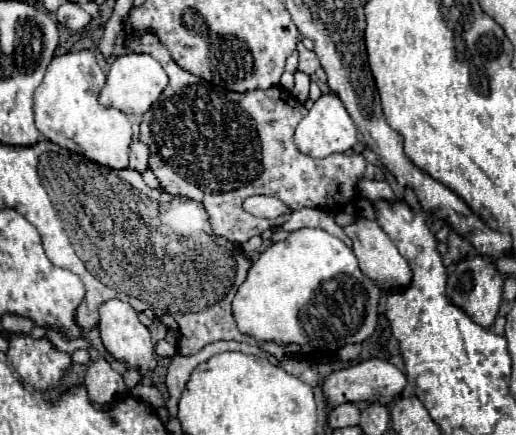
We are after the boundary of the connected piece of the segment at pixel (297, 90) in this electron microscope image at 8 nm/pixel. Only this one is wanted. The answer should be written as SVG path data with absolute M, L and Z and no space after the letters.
M297 71L294 74L294 88L291 91L292 96L296 97L300 103L304 103L308 99L310 88L310 77L305 73Z

